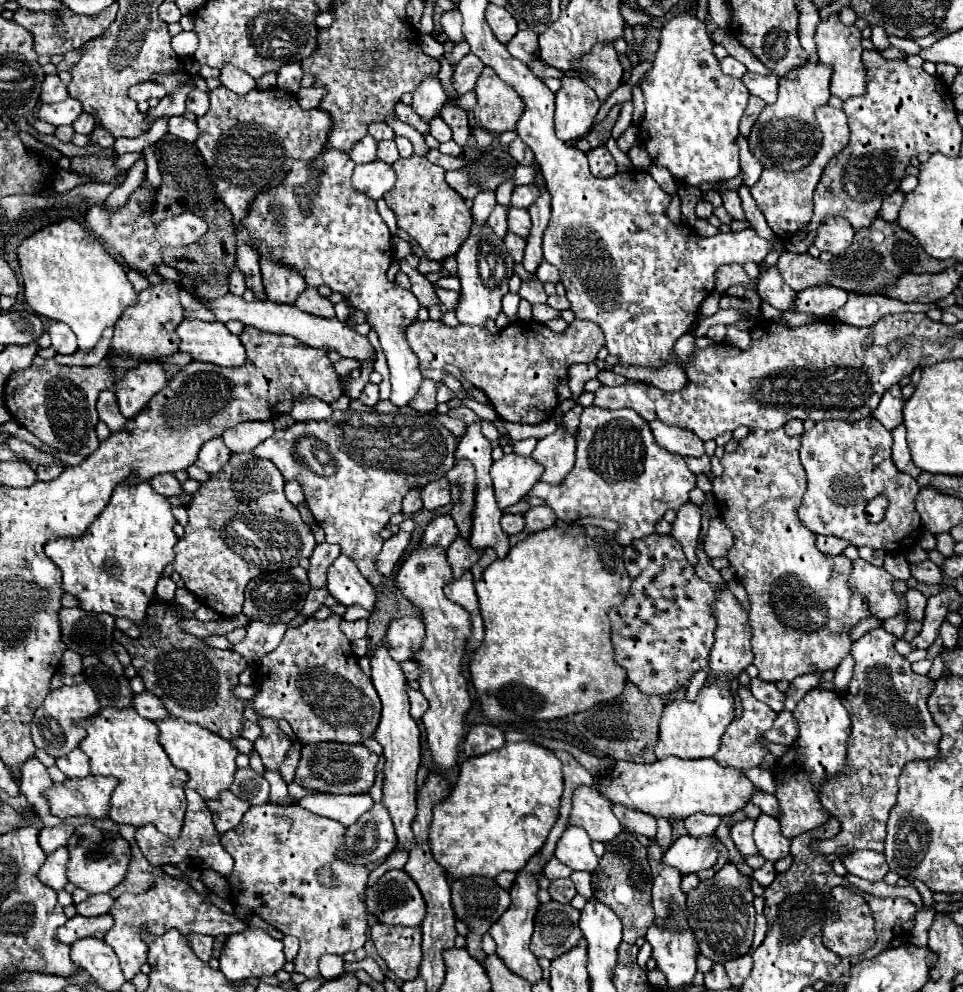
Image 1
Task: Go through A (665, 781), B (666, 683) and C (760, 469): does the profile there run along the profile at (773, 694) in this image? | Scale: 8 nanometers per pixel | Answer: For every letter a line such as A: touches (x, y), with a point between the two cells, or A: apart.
A: apart
B: apart
C: touches (765, 681)

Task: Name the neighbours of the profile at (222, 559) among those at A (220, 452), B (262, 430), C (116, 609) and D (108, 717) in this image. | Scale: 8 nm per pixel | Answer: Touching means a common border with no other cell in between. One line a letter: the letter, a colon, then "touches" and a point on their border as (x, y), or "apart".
A: touches (223, 467)
B: touches (242, 452)
C: touches (173, 550)
D: apart

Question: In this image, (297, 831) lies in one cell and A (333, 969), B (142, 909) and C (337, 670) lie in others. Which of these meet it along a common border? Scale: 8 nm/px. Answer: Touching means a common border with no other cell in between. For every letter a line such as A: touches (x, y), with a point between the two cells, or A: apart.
A: touches (322, 956)
B: touches (239, 917)
C: apart

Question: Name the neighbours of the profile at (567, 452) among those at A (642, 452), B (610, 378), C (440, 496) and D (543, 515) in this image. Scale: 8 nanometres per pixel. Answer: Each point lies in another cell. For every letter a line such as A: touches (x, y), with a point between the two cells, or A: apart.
A: touches (569, 471)
B: apart
C: apart
D: apart

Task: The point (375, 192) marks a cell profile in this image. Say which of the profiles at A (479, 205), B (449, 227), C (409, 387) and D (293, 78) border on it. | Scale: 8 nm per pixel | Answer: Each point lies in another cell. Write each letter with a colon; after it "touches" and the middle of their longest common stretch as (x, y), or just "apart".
A: apart
B: touches (394, 182)
C: touches (358, 190)
D: apart

